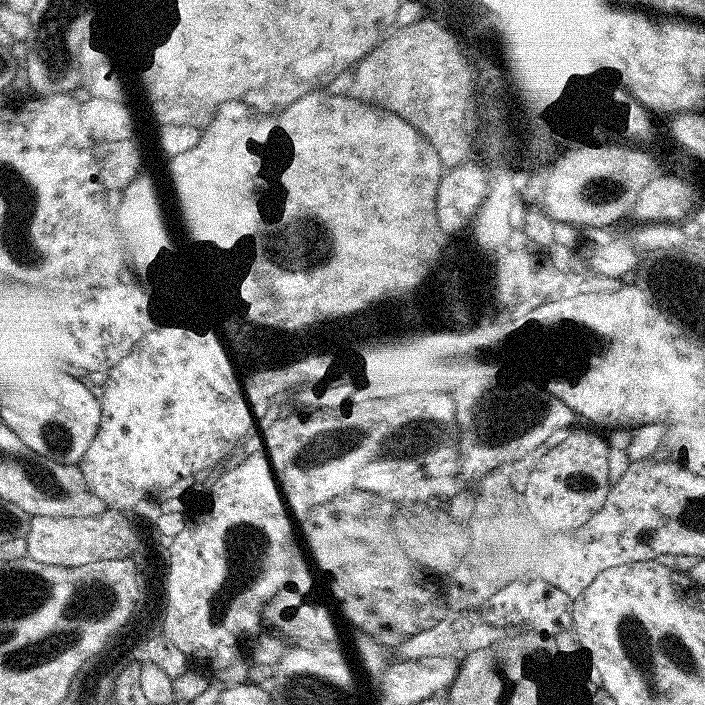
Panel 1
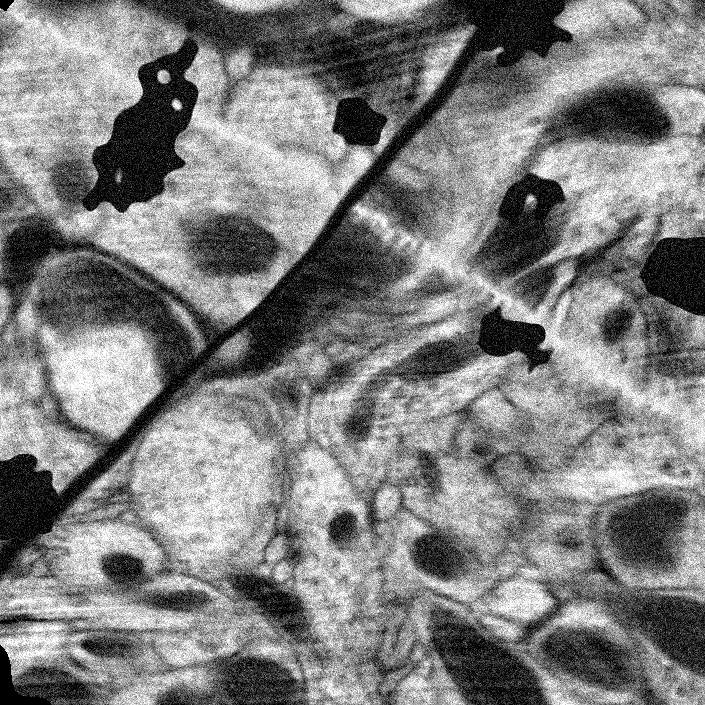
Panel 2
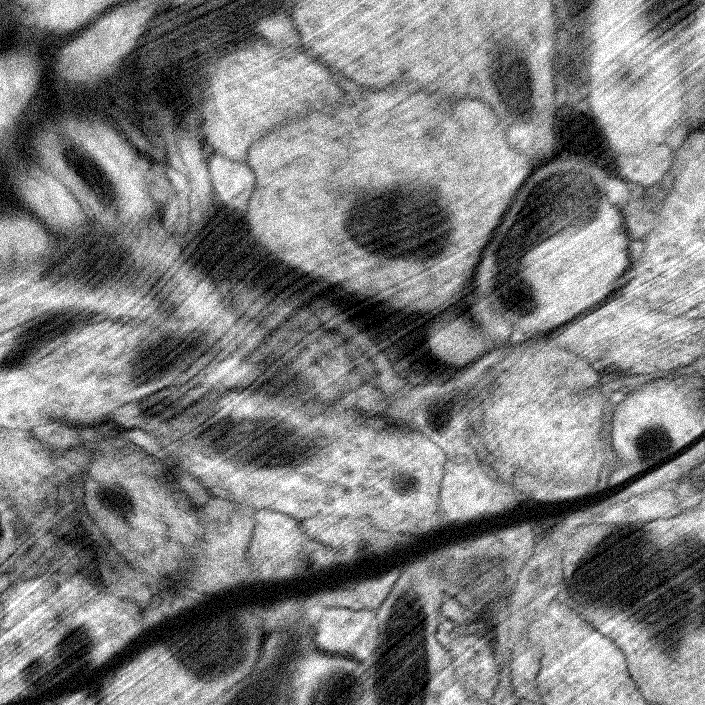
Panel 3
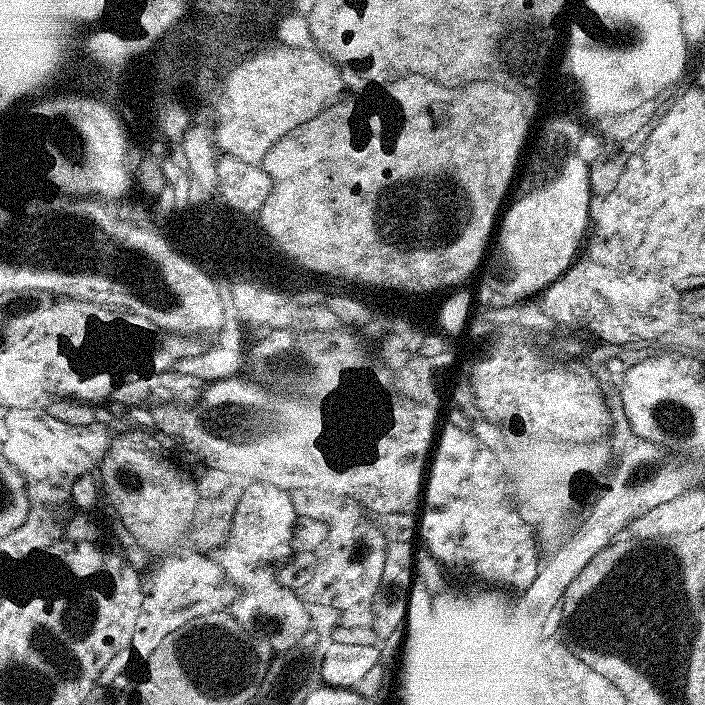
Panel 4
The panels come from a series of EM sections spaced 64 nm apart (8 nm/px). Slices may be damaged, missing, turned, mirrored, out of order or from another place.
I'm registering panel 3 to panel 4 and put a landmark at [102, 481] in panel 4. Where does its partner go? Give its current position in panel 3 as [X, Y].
[87, 507]

